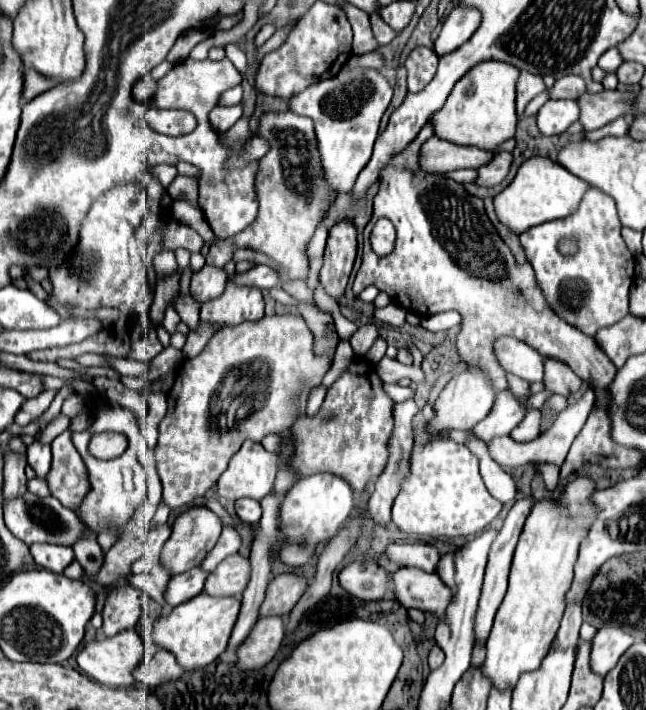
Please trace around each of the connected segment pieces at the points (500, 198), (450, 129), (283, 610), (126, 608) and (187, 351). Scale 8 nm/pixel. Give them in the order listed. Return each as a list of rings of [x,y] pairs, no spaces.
[[[532,157],[520,165],[514,181],[494,197],[494,207],[498,219],[504,225],[508,225],[514,233],[522,233],[538,223],[572,215],[580,207],[580,201],[588,189],[590,185],[586,181],[566,171],[556,161],[550,161],[546,157]]]
[[[484,61],[478,63],[470,69],[470,73],[466,73],[466,77],[460,79],[460,85],[454,85],[448,101],[444,103],[444,107],[440,109],[440,113],[436,113],[436,117],[432,119],[432,125],[436,129],[436,135],[452,141],[456,145],[476,145],[480,149],[486,151],[494,151],[500,143],[508,141],[514,137],[516,131],[516,83],[520,77],[520,69],[512,63],[502,63],[502,61]]]
[[[282,573],[272,579],[260,615],[288,615],[308,589],[308,579],[298,573]]]
[[[118,587],[108,593],[104,605],[104,625],[98,637],[114,637],[124,629],[134,629],[140,617],[142,593],[136,587]]]
[[[200,323],[200,331],[198,331],[198,333],[190,333],[190,335],[188,335],[188,341],[186,341],[184,349],[182,349],[184,357],[188,357],[188,359],[196,357],[196,355],[204,349],[204,345],[208,343],[208,339],[210,339],[212,335],[214,335],[214,333],[212,333],[212,329],[208,329],[208,325]]]

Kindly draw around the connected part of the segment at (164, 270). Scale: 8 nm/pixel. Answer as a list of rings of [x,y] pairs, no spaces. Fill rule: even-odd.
[[[160,253],[156,259],[154,259],[154,269],[156,269],[156,275],[158,279],[166,279],[170,277],[174,271],[176,271],[176,257],[174,253]]]

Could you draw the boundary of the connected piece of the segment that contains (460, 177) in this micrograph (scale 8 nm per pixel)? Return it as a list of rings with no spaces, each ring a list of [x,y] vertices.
[[[460,169],[460,171],[448,173],[448,177],[454,181],[460,181],[460,183],[474,183],[478,179],[478,171],[476,169]]]

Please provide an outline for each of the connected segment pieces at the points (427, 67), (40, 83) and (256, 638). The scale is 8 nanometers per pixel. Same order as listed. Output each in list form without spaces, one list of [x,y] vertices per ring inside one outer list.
[[[416,47],[406,59],[408,91],[416,93],[424,89],[432,81],[436,67],[438,67],[438,55],[428,47]]]
[[[22,67],[22,77],[24,77],[24,103],[28,103],[34,97],[38,97],[40,93],[52,89],[52,85],[48,85],[48,81],[44,81],[44,77],[40,77],[40,73],[32,73],[32,69],[28,69],[28,67]]]
[[[260,617],[252,637],[244,641],[238,649],[238,669],[262,669],[280,649],[284,639],[284,619],[282,617]]]

